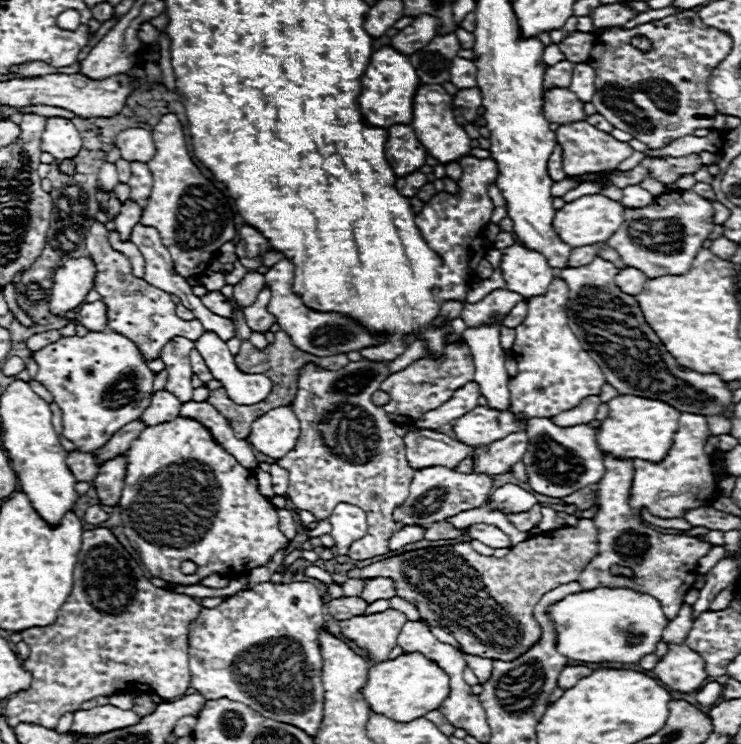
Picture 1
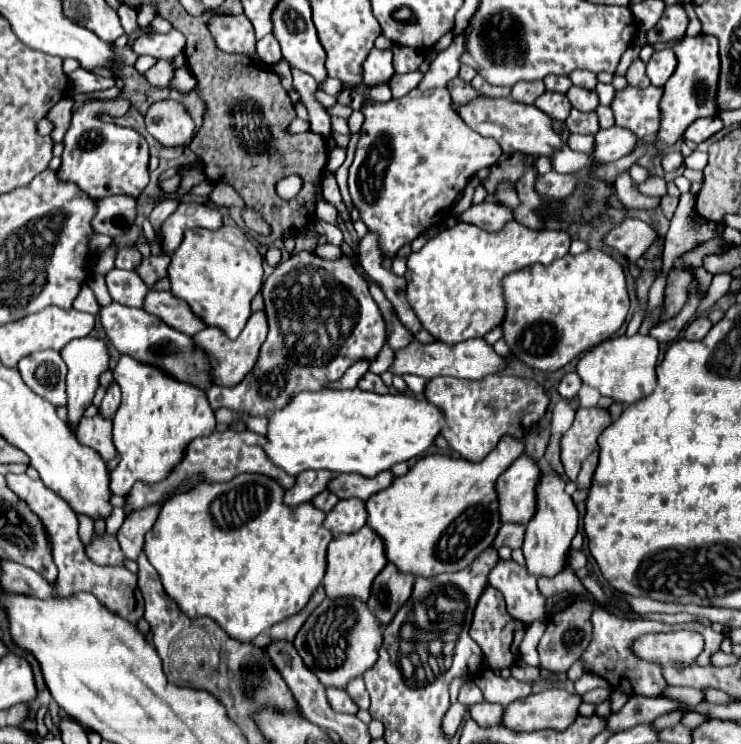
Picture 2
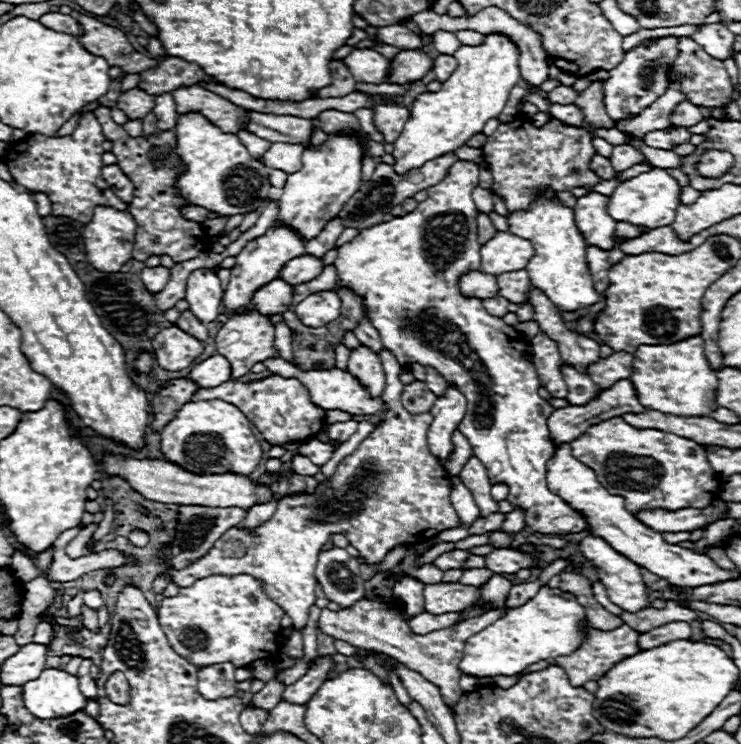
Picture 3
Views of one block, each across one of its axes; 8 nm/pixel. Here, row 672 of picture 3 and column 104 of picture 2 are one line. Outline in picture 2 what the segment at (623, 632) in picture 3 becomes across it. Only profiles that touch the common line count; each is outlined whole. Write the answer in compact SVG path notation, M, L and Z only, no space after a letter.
M8 474L6 480L8 480L8 488L12 492L16 492L22 500L26 500L28 506L42 518L42 522L50 534L52 554L54 554L54 562L58 566L58 584L56 584L54 592L64 598L72 596L76 592L90 592L106 608L110 608L118 616L136 624L138 618L142 618L142 614L144 614L144 600L136 586L136 576L126 568L110 568L110 566L98 566L98 564L90 562L90 558L84 554L84 546L78 538L78 518L76 518L74 510L70 510L70 506L66 506L66 502L62 502L62 498L58 498L58 494L54 494L52 490L46 490L46 486L40 479L33 480L26 474Z

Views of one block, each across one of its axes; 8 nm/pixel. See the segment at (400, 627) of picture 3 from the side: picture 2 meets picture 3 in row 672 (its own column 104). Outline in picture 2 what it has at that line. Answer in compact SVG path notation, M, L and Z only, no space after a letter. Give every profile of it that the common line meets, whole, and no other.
M96 414L94 418L82 418L74 430L78 442L96 450L106 462L116 456L116 448L112 442L112 422Z

